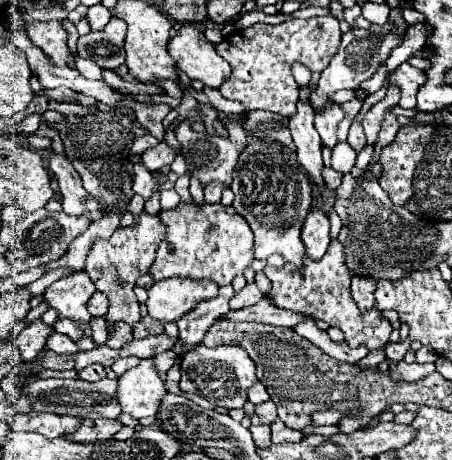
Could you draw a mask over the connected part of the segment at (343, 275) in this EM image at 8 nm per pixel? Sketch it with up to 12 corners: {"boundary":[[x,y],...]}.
{"boundary":[[344,246],[318,262],[264,266],[274,306],[340,328],[352,348],[388,344],[392,324],[350,296]]}

